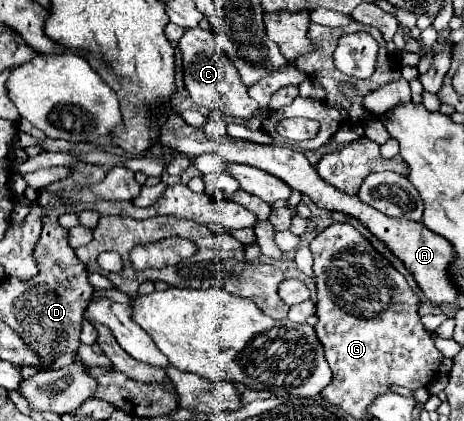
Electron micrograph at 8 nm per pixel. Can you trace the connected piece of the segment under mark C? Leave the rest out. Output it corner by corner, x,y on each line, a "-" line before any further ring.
186,29
182,39
178,41
178,49
182,51
182,61
184,61
184,83
196,105
234,117
236,121
250,119
250,115
258,109
258,101
254,101
248,95
248,89
242,83
240,73
236,71
232,61
226,57
226,53
220,55
220,49
212,31

